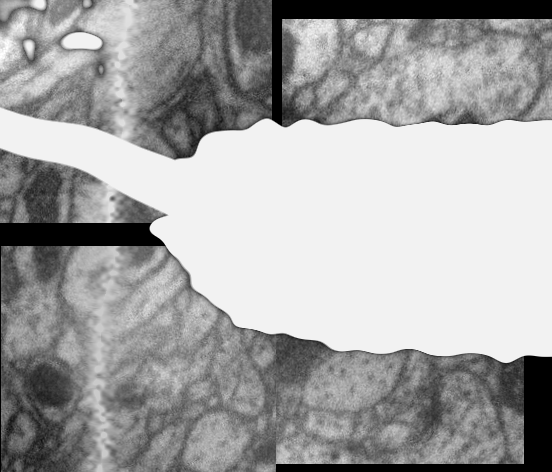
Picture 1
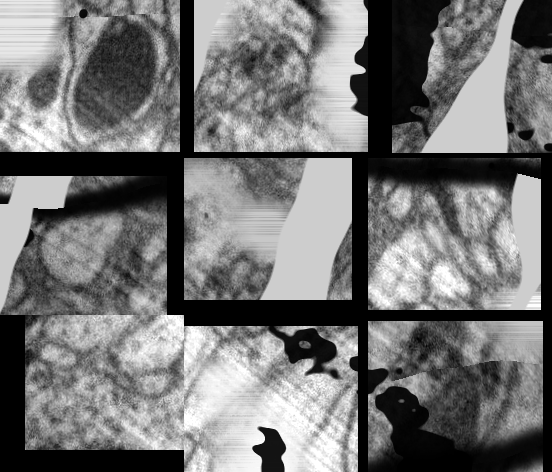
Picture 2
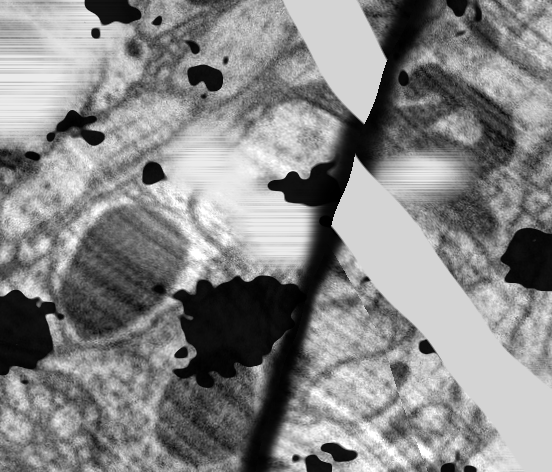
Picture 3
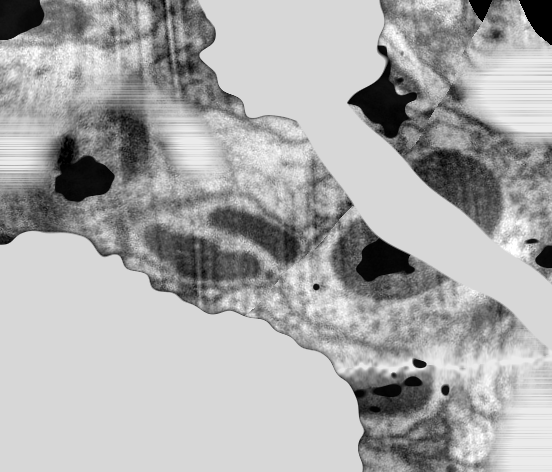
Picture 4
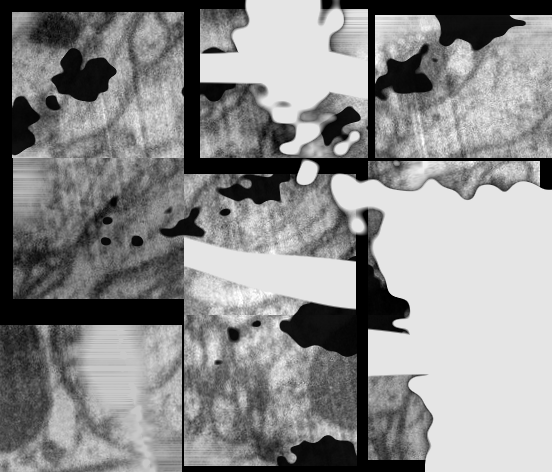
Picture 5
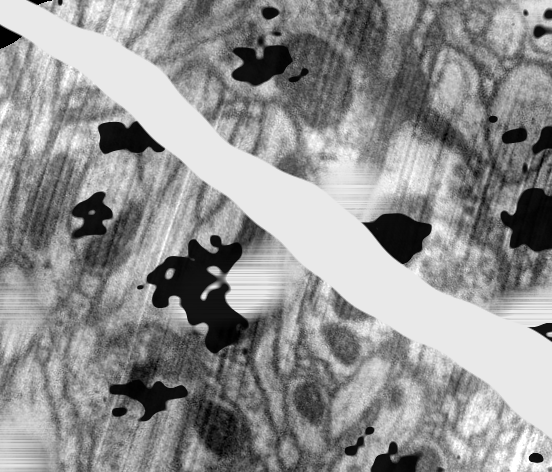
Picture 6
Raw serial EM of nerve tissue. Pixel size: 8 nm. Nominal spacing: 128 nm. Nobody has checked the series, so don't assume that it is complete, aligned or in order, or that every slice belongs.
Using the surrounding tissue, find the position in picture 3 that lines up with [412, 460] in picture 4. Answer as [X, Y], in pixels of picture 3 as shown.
[19, 254]

